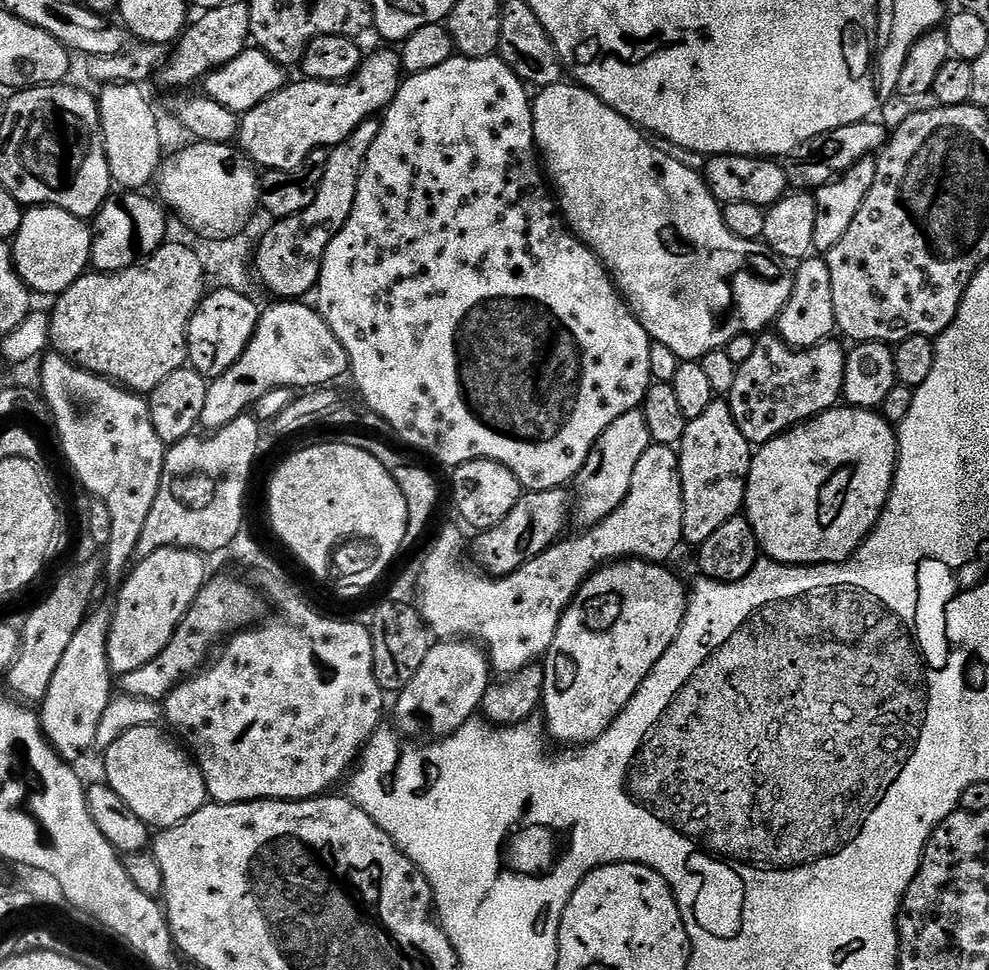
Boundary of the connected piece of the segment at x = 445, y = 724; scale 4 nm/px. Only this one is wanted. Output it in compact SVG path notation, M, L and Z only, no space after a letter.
M463 638L433 643L418 674L414 674L414 678L410 678L410 682L395 697L397 724L395 727L408 736L424 736L420 738L453 736L465 722L480 712L480 703L490 683L488 672L490 673L488 654L479 643Z

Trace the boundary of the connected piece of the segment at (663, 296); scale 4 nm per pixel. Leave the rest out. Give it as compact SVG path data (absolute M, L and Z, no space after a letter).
M561 82L539 89L532 100L532 129L536 139L536 147L542 157L543 167L550 177L551 183L556 183L558 193L558 207L564 217L564 223L574 233L576 239L588 245L595 252L597 258L604 263L604 268L612 277L625 304L638 318L638 322L648 331L653 341L662 346L670 346L680 361L694 360L699 362L706 354L717 350L727 349L728 343L747 332L763 333L777 323L780 312L790 302L790 294L794 290L794 272L785 261L781 260L767 244L758 240L747 240L730 234L724 221L722 205L712 197L708 184L701 173L686 170L682 162L670 158L670 154L663 148L655 148L653 141L635 124L622 118L618 110L606 106L602 98L595 96L589 88L581 88L575 82Z

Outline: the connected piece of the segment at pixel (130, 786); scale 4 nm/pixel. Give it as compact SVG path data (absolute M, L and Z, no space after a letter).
M156 726L126 730L114 746L102 752L107 784L140 820L156 830L181 824L210 800L199 764L167 731L160 730Z

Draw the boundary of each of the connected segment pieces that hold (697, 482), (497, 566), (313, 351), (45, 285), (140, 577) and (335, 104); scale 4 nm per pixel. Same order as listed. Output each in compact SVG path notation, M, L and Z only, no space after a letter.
M716 398L710 406L706 406L704 413L698 414L698 418L688 421L678 451L684 499L683 543L699 546L710 538L710 534L714 534L714 530L718 530L718 526L741 515L754 448L742 430L738 430L738 422L734 422L727 399Z
M567 487L525 491L514 510L510 510L510 514L506 514L498 526L475 533L476 541L470 544L470 556L472 552L475 567L490 576L509 576L526 562L538 558L538 554L545 552L565 535L564 527L570 524L573 505L574 500Z
M272 302L261 311L260 321L246 346L242 358L226 370L206 390L206 407L200 424L215 430L245 415L262 394L279 388L320 390L331 380L349 371L348 355L338 342L334 330L320 317L319 311L308 302Z
M32 206L25 211L22 226L10 244L16 273L33 293L55 298L79 276L89 271L92 259L92 229L87 219L61 208Z
M159 548L154 550L154 554L150 554L150 558L139 561L131 569L130 575L123 581L125 584L120 588L116 608L111 609L112 625L108 635L108 661L113 673L125 676L130 674L130 670L138 670L138 666L146 666L146 662L162 654L162 650L176 633L182 618L204 588L206 583L204 560L205 557L201 553L193 552L191 548Z
M376 52L365 55L364 61L360 64L359 70L350 77L349 80L338 84L331 84L330 82L322 82L321 80L309 80L307 78L300 78L297 84L292 82L285 83L282 90L278 90L270 98L266 98L266 102L258 102L258 106L254 106L254 110L243 113L240 116L240 135L238 137L239 147L242 149L245 156L252 161L253 164L259 166L264 170L271 170L273 172L295 172L296 169L304 167L309 156L317 150L328 150L333 146L342 143L346 138L350 138L350 134L354 134L354 130L363 120L370 120L379 117L381 113L387 109L388 105L392 103L396 97L396 91L400 88L402 83L402 65L400 63L399 55L393 52Z

